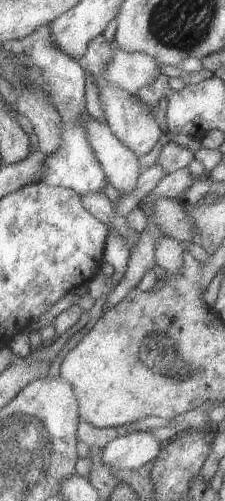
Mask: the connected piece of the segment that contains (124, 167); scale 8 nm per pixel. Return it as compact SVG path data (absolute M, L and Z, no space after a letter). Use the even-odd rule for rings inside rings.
M88 112L81 125L87 128L91 148L95 151L108 182L119 192L131 192L143 170L137 155L112 133L106 123L93 120Z

